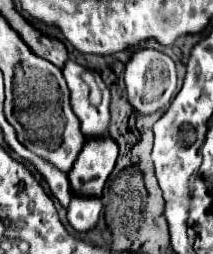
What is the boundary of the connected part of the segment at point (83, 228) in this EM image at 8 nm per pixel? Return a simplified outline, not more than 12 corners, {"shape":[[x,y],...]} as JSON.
{"shape":[[72,193],[68,221],[78,233],[96,227],[102,203]]}

